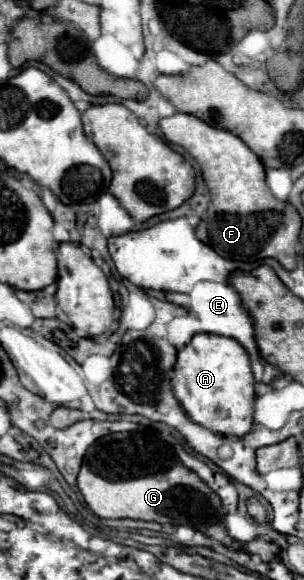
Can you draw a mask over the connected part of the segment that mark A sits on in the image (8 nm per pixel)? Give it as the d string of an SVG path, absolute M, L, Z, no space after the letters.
M195 334L189 344L179 348L173 366L173 394L189 418L223 436L245 436L253 428L255 380L247 350L227 336Z

